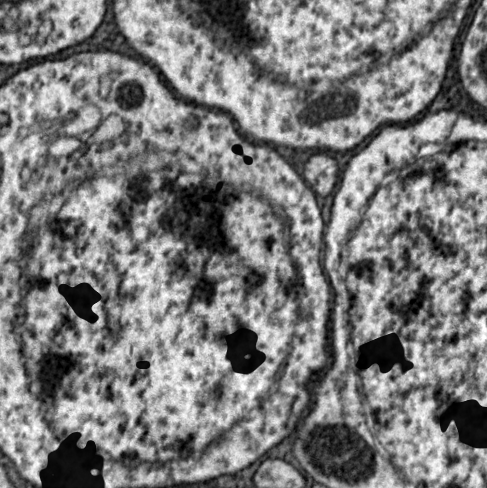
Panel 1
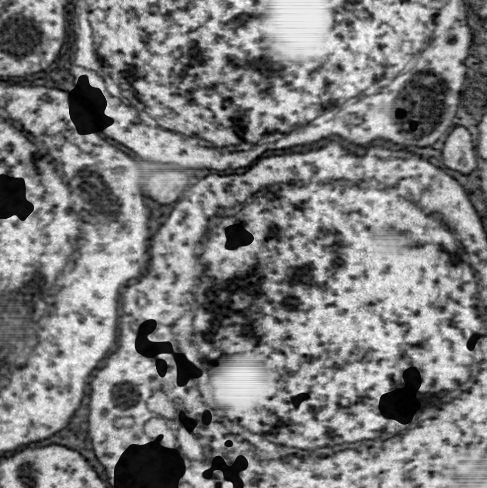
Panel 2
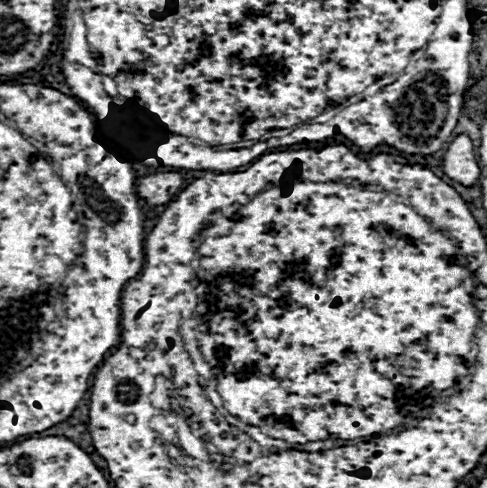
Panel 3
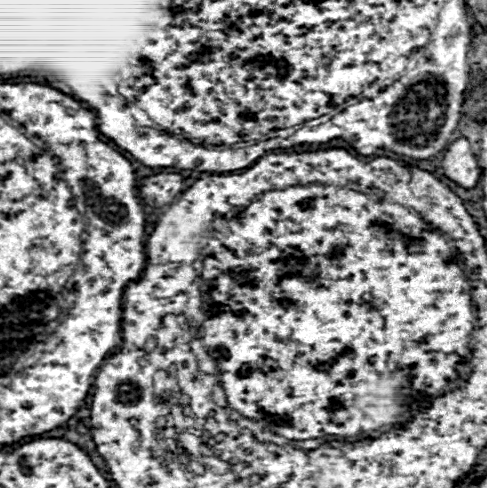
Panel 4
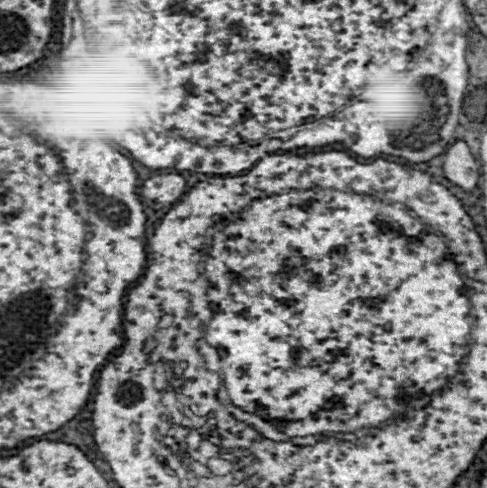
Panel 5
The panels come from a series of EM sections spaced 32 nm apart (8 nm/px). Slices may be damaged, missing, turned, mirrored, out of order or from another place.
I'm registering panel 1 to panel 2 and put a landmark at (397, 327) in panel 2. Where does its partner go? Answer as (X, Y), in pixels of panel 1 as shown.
(131, 372)

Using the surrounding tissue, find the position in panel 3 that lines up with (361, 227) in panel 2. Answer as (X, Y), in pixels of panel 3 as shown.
(364, 226)

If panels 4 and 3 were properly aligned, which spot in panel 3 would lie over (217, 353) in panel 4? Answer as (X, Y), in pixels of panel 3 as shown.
(217, 353)

